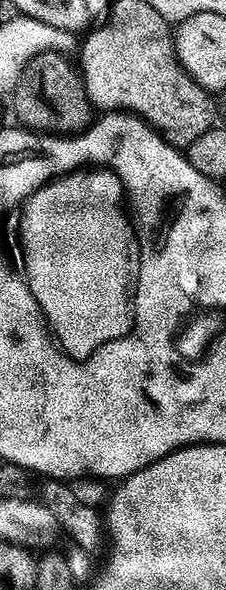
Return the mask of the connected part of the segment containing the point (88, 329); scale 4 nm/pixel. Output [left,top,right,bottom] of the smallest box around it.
[18,169,141,361]

